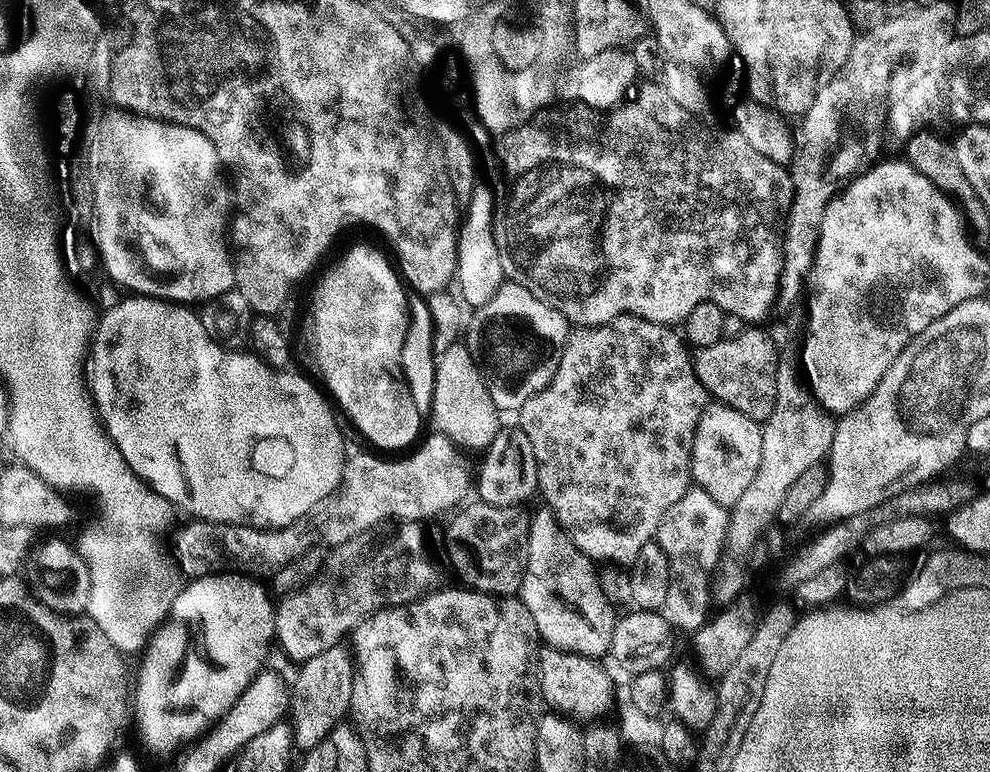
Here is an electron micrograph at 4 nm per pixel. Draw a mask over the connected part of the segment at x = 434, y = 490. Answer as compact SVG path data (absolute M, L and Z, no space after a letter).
M435 430L429 432L428 437L425 435L411 449L412 456L385 458L368 451L343 461L336 489L306 510L302 518L281 528L249 528L245 524L215 524L209 520L189 519L189 524L180 529L177 527L171 533L170 556L179 575L181 572L184 578L195 578L215 576L218 572L239 572L242 576L268 578L286 566L286 562L296 560L311 548L341 544L351 536L385 522L425 522L447 508L455 509L461 503L459 500L470 492L473 469L468 469L465 453L452 443L451 438Z

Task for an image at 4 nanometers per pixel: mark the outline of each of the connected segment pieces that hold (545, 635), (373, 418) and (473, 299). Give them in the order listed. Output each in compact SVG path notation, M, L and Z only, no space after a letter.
M540 506L533 516L527 517L526 535L522 540L522 571L518 599L530 617L535 635L537 632L547 647L593 658L600 658L603 652L605 655L611 649L618 612L612 609L611 602L604 597L592 574L592 568L594 568L593 561L578 551L547 507Z
M356 244L317 282L316 293L312 296L312 352L316 355L327 395L340 403L341 410L373 444L373 449L396 454L417 443L422 416L408 396L400 371L400 354L409 320L408 292L397 269L389 261L388 264L374 249Z
M478 186L473 190L472 195L468 197L468 203L462 212L462 223L458 228L456 238L456 273L454 275L454 284L460 287L458 296L465 305L469 304L469 309L475 310L487 302L497 290L500 289L504 280L502 266L498 262L498 250L492 237L492 214L494 211L494 200L492 204L492 192L484 186Z

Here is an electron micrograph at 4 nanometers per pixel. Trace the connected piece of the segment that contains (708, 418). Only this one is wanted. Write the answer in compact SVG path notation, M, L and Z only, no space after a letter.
M719 402L709 403L706 411L700 415L699 422L696 423L696 433L692 436L692 479L695 487L706 490L714 502L731 506L742 498L746 491L746 486L754 482L754 474L758 470L758 462L762 458L762 434L761 425L755 420L751 420L746 414L734 410L730 406Z

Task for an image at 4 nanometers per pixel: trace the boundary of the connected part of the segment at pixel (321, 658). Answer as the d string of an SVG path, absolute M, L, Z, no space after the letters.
M339 643L330 650L322 650L322 654L314 654L314 658L303 661L297 668L300 669L292 680L292 686L290 682L287 711L290 713L295 747L307 750L345 719L352 700L354 660L349 649Z

